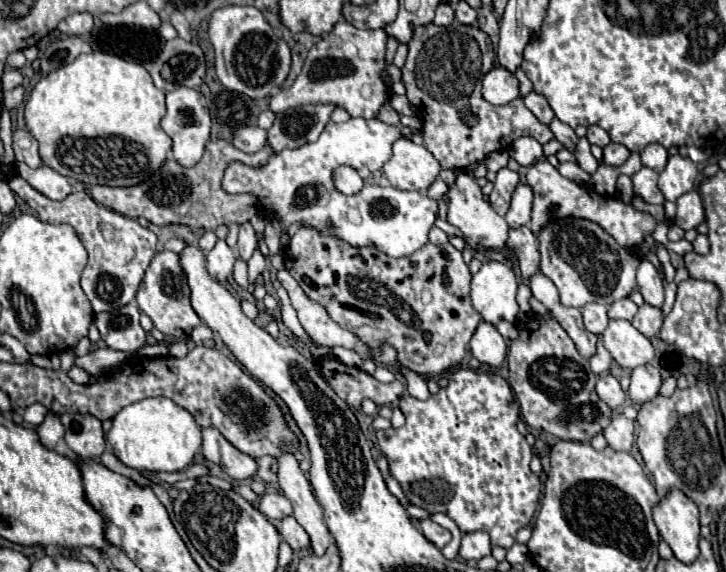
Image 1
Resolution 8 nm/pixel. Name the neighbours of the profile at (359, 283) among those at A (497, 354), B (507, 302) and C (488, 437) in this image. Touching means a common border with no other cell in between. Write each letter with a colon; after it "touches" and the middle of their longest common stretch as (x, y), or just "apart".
A: touches (472, 336)
B: touches (471, 300)
C: touches (454, 368)

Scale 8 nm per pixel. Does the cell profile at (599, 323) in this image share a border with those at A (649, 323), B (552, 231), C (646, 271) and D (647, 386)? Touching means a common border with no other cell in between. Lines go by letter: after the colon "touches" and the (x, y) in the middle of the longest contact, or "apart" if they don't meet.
A: apart
B: touches (596, 303)
C: apart
D: apart

